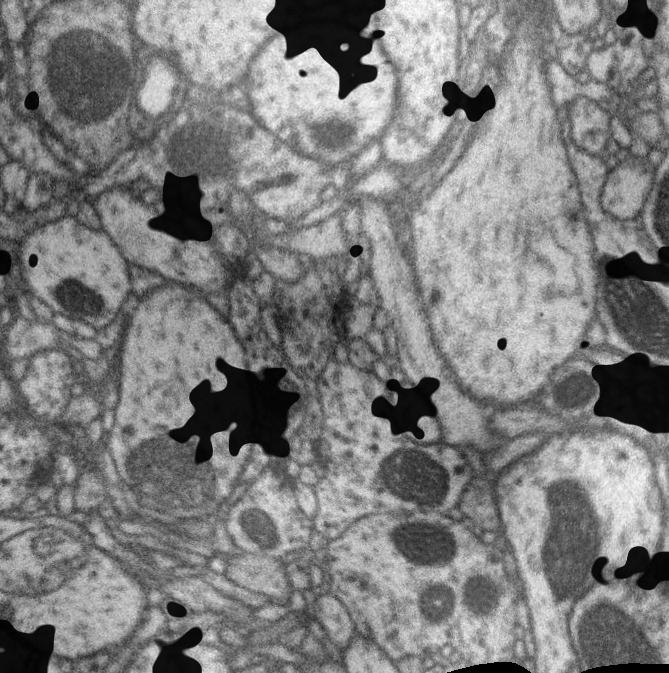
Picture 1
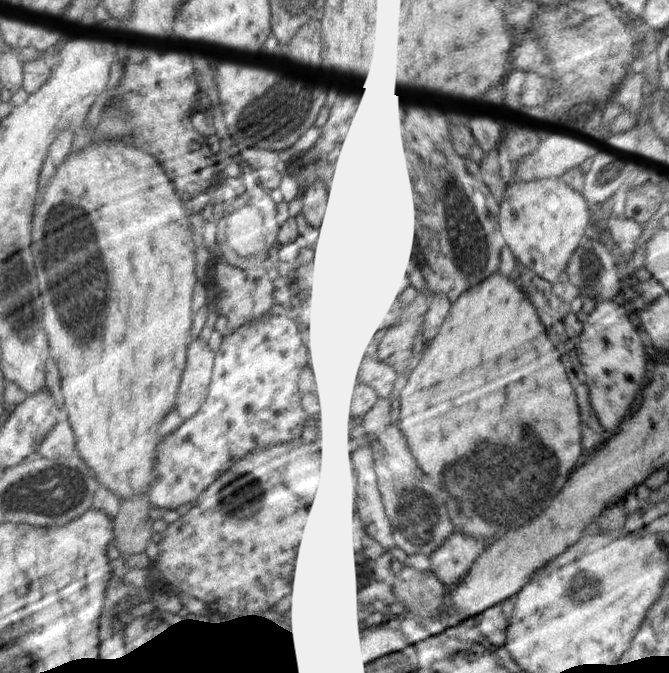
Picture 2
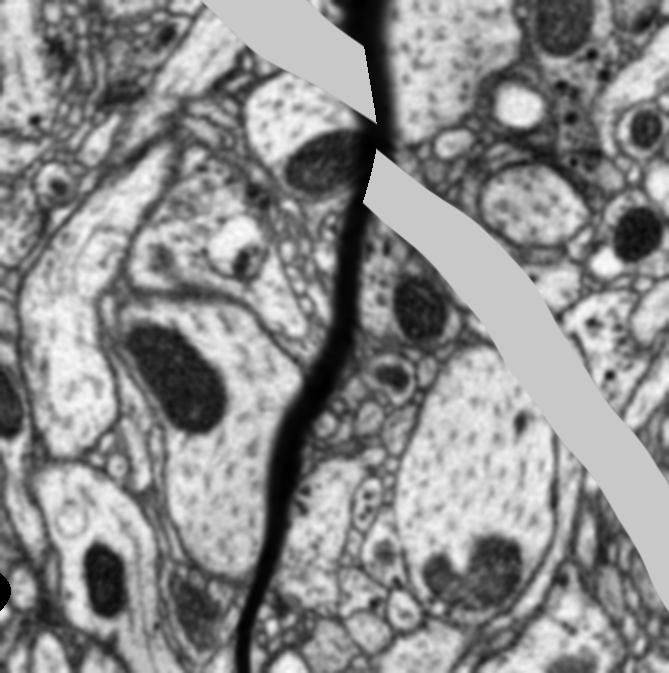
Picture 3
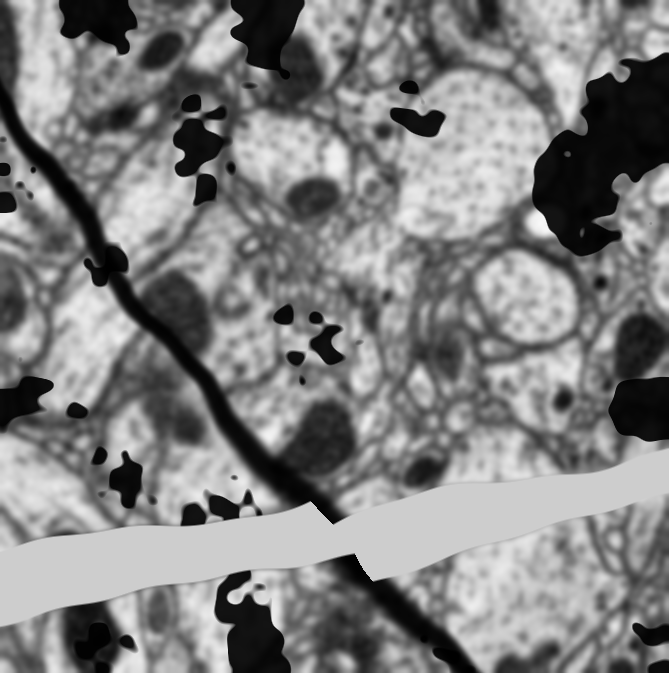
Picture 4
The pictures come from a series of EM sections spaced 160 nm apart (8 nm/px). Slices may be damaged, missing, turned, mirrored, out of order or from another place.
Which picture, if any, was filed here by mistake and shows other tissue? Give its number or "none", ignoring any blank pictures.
none

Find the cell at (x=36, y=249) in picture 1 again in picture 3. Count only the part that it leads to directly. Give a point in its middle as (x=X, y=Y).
(x=532, y=207)

